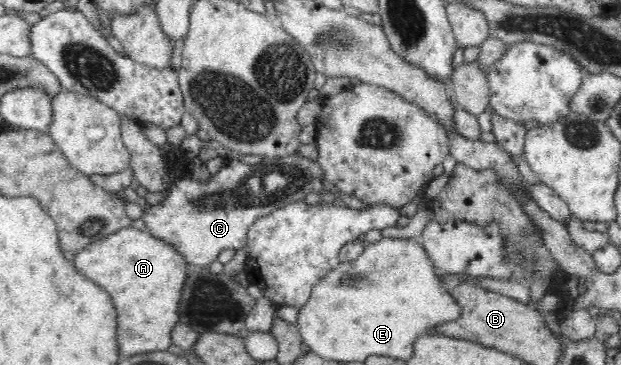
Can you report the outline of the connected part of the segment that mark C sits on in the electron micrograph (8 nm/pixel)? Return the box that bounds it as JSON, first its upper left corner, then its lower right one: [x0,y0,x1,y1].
[143,153,324,266]

